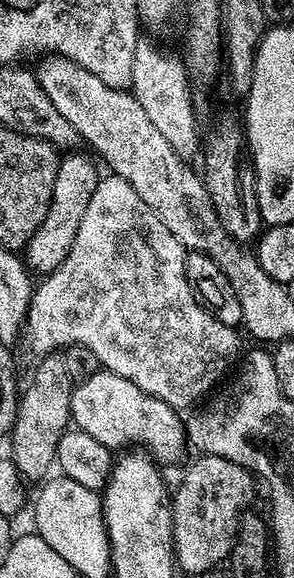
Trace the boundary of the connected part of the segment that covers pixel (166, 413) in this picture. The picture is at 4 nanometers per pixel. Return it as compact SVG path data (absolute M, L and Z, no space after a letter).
M100 371L80 381L71 394L71 420L80 431L91 434L95 442L103 442L111 450L120 444L143 446L154 461L173 464L187 448L187 428L181 424L182 413L167 402L139 390L135 382L119 378L114 372Z

